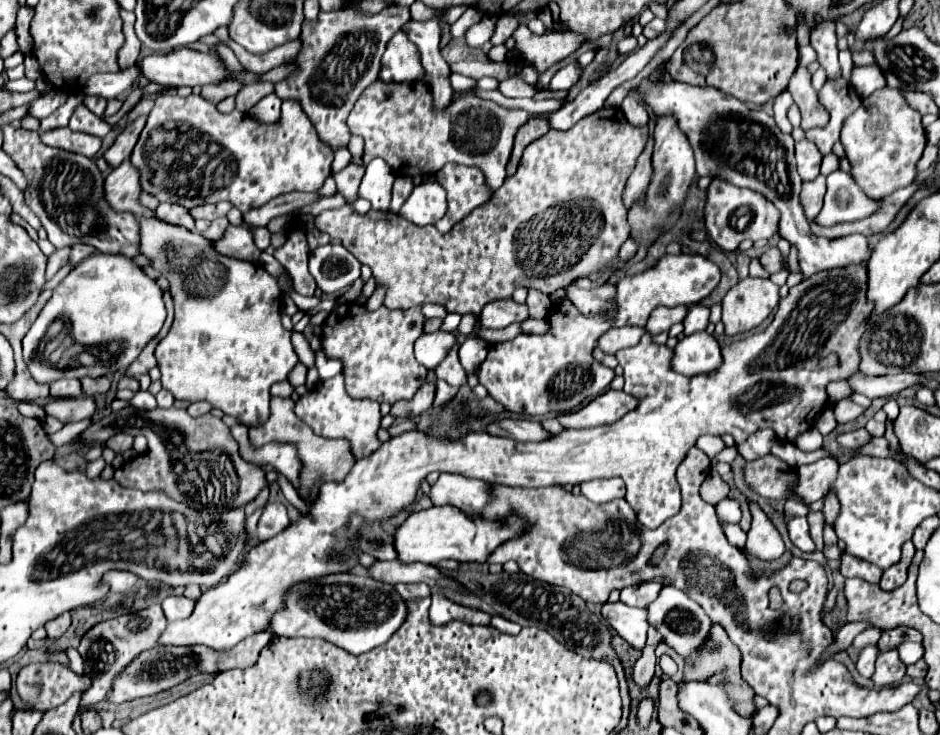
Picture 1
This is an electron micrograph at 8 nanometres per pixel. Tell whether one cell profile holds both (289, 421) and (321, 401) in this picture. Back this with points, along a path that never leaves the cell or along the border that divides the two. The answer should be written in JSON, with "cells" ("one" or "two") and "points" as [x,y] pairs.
{"cells":"two","points":[[296,402],[295,414],[300,419],[304,419],[315,434],[325,438],[347,439],[351,443],[351,450],[355,454],[355,458],[358,459]]}

